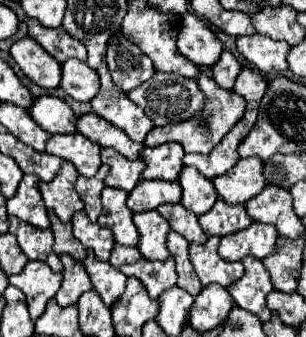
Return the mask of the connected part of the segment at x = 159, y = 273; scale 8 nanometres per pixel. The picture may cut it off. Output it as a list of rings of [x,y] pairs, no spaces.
[[[141,258],[135,264],[123,264],[119,268],[123,274],[127,276],[135,276],[143,282],[143,286],[147,288],[151,298],[157,298],[161,292],[169,290],[171,286],[175,286],[177,282],[177,272],[175,272],[175,260],[167,258],[167,260],[145,260]]]

